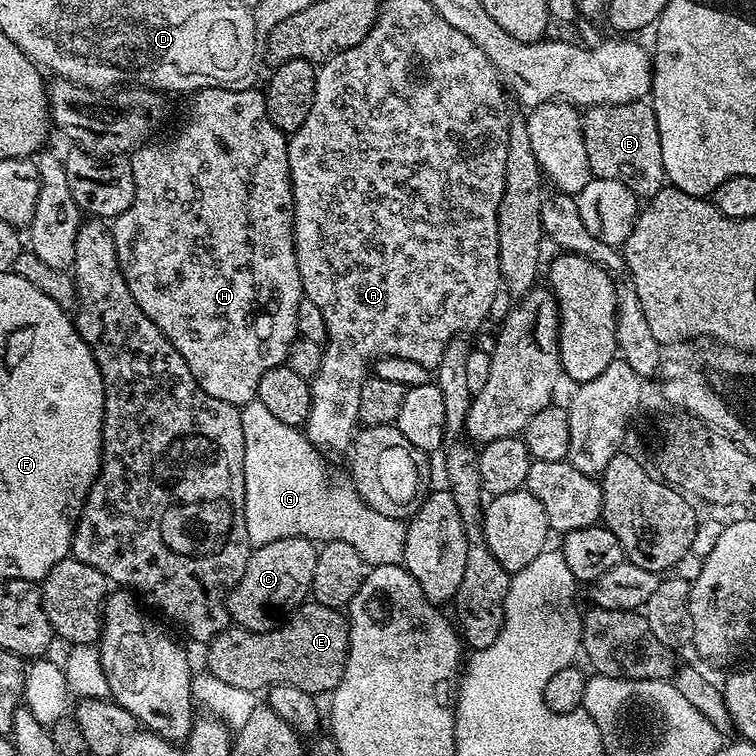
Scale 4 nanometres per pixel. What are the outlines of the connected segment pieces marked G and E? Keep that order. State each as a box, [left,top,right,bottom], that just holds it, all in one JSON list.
[[240,402,405,565],[206,602,348,694]]

